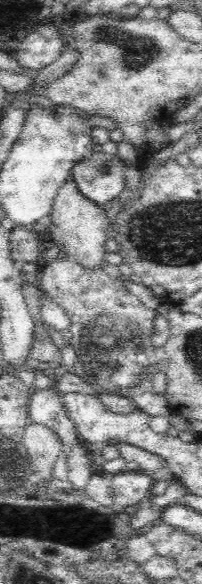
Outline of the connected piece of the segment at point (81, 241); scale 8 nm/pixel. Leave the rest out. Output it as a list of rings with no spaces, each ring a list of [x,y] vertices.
[[[69,178],[61,186],[53,202],[50,212],[51,225],[47,229],[55,243],[61,244],[62,251],[69,259],[73,259],[85,270],[101,270],[107,262],[107,248],[105,242],[112,236],[110,233],[110,219],[104,206],[89,202],[75,186],[74,180]]]

